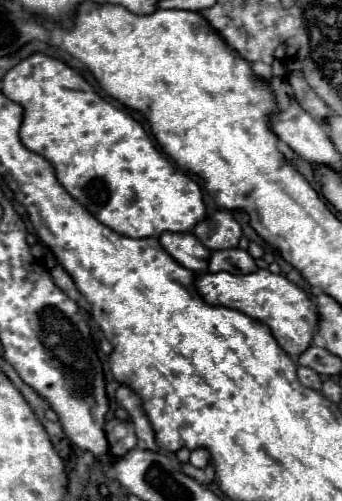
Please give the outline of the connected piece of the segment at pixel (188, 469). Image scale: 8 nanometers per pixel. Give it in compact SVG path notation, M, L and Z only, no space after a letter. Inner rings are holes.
M184 463L184 465L182 465L182 471L184 473L188 473L188 475L192 477L192 479L200 481L202 485L208 485L208 483L212 483L212 481L214 481L214 471L212 471L210 467L204 467L204 469L198 469L198 467L190 465L190 463Z

